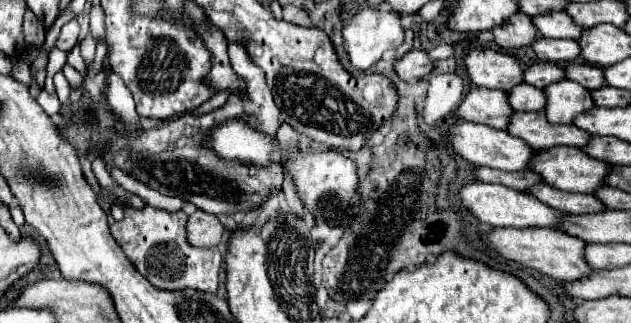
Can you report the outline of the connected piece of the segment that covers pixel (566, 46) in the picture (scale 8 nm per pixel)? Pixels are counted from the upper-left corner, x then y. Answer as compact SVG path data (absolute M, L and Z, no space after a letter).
M539 38L531 44L531 48L535 50L537 58L543 62L571 62L581 54L581 48L577 46L575 40L547 40L547 38Z

